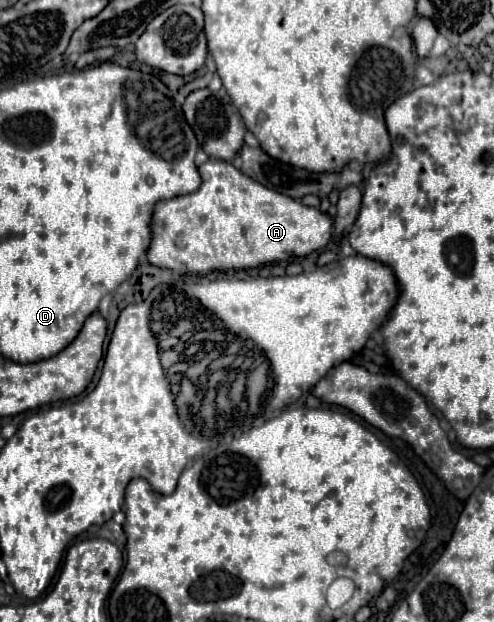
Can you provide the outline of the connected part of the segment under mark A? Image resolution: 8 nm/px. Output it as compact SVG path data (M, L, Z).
M223 160L199 166L199 190L161 200L151 218L151 244L147 260L173 272L207 274L213 270L245 270L271 262L295 260L321 250L331 240L331 216L281 196Z

